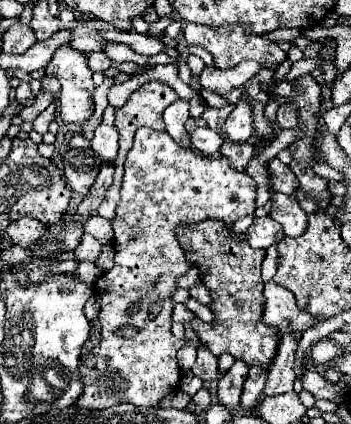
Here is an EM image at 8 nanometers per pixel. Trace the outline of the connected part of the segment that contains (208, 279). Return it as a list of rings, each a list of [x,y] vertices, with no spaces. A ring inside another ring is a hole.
[[[201,221],[199,225],[191,227],[179,227],[179,241],[187,253],[187,259],[201,269],[201,277],[205,287],[211,293],[211,311],[215,313],[217,323],[207,325],[201,319],[193,319],[191,327],[199,335],[201,343],[207,343],[209,351],[213,355],[221,353],[231,353],[235,359],[243,359],[247,365],[271,365],[271,357],[275,357],[275,345],[279,345],[279,337],[267,329],[261,321],[263,313],[263,283],[261,283],[261,263],[265,259],[265,249],[251,249],[245,235],[235,235],[231,233],[229,227],[225,225],[215,225],[215,221]]]

